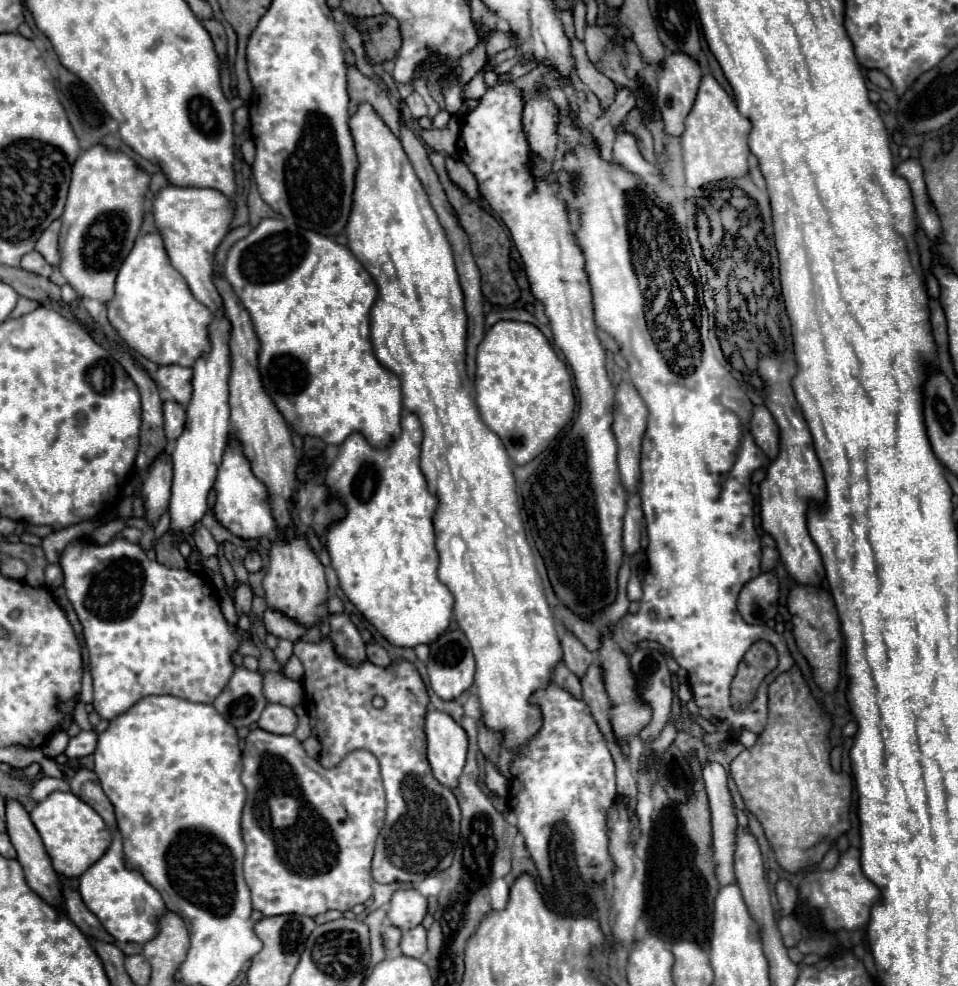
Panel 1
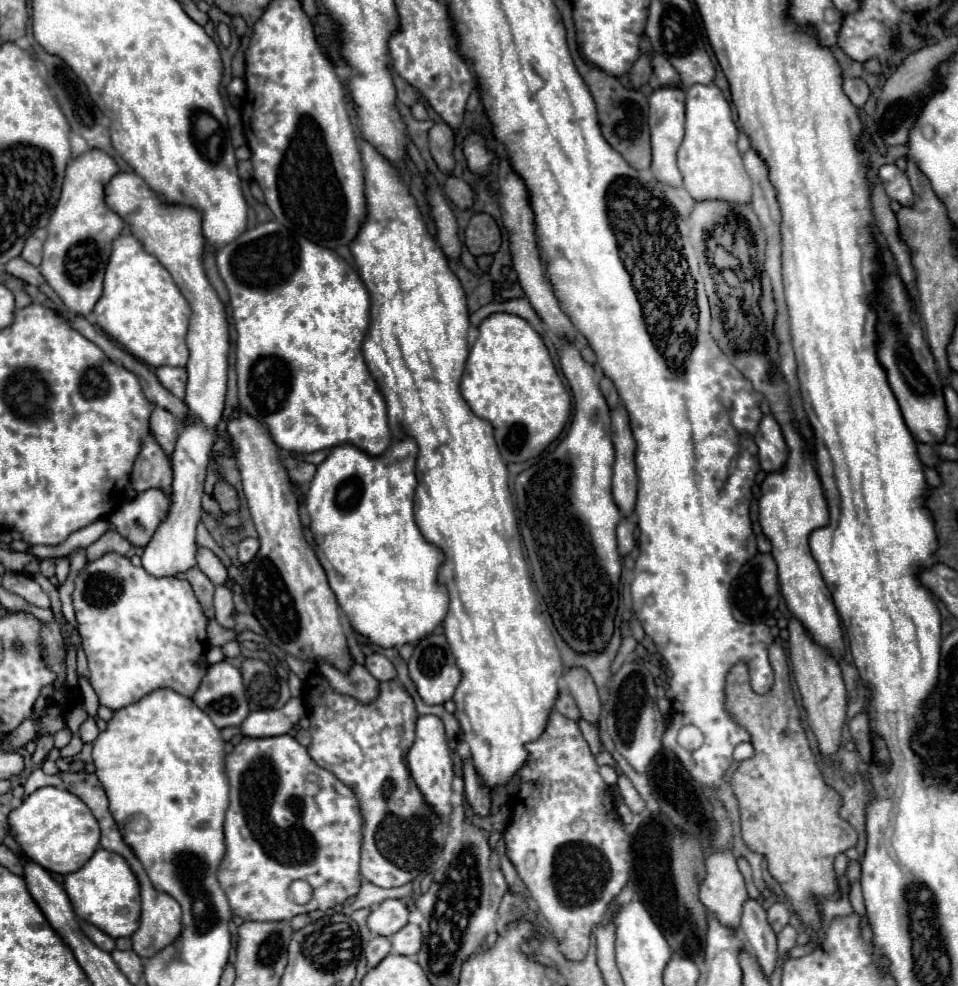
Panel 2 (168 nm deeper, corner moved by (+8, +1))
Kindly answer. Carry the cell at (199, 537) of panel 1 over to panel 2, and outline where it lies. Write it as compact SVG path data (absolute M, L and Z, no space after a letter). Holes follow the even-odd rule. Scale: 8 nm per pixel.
M198 549L196 553L198 559L198 569L214 583L214 585L224 585L224 581L228 579L228 571L222 565L222 561L210 551L210 549Z

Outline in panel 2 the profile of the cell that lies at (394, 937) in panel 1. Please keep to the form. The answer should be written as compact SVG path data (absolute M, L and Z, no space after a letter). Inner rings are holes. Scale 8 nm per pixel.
M374 937L372 941L368 941L366 947L364 947L368 969L376 967L390 953L390 949L392 949L392 945L390 945L388 937Z

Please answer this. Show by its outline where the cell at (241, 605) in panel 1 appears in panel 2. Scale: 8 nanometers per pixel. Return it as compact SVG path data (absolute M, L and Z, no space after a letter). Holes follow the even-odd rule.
M218 585L216 593L214 593L214 609L216 609L216 621L224 627L224 629L234 629L234 601L232 601L232 593L226 585Z

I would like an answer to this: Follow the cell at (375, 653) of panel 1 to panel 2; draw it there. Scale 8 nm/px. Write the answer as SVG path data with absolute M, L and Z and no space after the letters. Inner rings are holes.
M372 653L370 657L366 657L366 669L368 669L378 681L392 681L392 679L396 679L396 669L394 669L394 665L392 665L386 657L382 657L382 655L378 655L378 653Z

